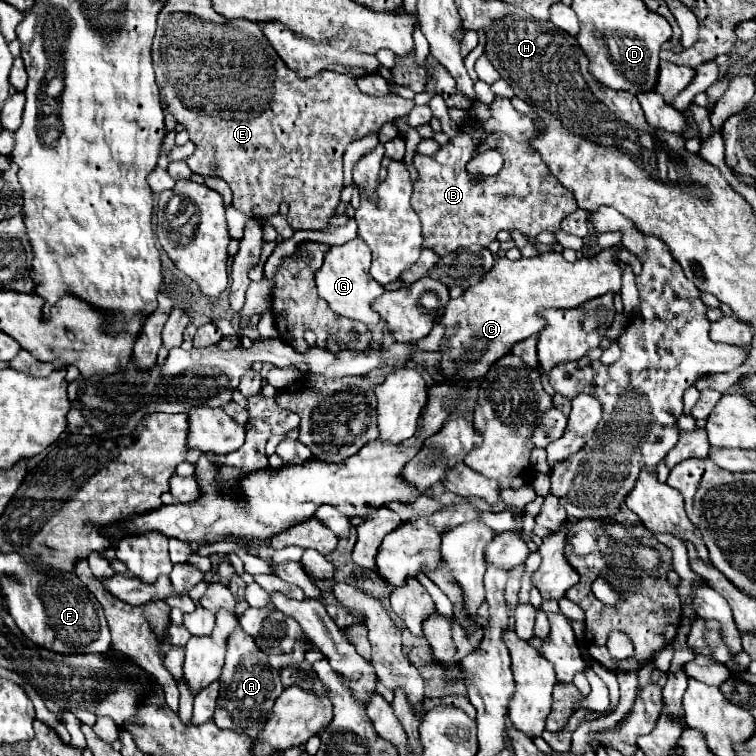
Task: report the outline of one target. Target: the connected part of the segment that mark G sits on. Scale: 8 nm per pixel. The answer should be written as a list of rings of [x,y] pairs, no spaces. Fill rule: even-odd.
[[[355,237],[353,241],[349,241],[345,245],[329,247],[323,265],[315,273],[315,283],[319,289],[319,297],[323,297],[337,315],[357,319],[365,325],[375,325],[375,323],[379,323],[379,317],[371,309],[371,303],[379,295],[383,295],[385,289],[381,285],[377,285],[377,281],[373,281],[373,277],[369,277],[369,265],[371,265],[369,247],[365,245],[365,241]]]

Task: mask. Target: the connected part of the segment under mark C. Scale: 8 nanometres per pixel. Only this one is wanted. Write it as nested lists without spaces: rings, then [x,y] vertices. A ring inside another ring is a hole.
[[[607,247],[593,257],[579,257],[573,263],[565,261],[561,253],[553,253],[553,251],[539,253],[537,257],[521,257],[517,261],[501,257],[493,265],[493,269],[485,275],[483,281],[469,287],[459,299],[451,299],[445,307],[443,317],[439,319],[447,329],[445,341],[441,345],[443,351],[441,367],[445,369],[445,373],[463,373],[463,377],[467,379],[481,379],[487,373],[489,365],[497,361],[501,355],[509,353],[517,341],[523,341],[539,333],[547,325],[547,321],[539,315],[541,311],[551,307],[561,309],[561,305],[565,305],[565,309],[575,309],[585,301],[601,297],[605,293],[619,293],[621,277],[623,277],[623,263],[619,261],[619,251],[621,247]]]

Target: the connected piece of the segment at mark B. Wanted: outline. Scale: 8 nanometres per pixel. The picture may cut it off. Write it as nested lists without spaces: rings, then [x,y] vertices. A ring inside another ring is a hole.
[[[495,97],[491,111],[491,119],[483,123],[483,137],[487,133],[497,135],[497,151],[503,155],[505,165],[487,181],[477,183],[469,179],[465,165],[473,157],[479,139],[467,133],[451,137],[449,143],[431,157],[413,157],[419,179],[413,183],[411,205],[423,225],[423,245],[441,257],[473,243],[487,247],[501,229],[517,229],[525,237],[537,237],[541,231],[555,233],[561,219],[577,209],[575,195],[549,173],[541,155],[529,145],[529,137],[533,137],[533,121],[525,113],[515,111],[505,97]]]

